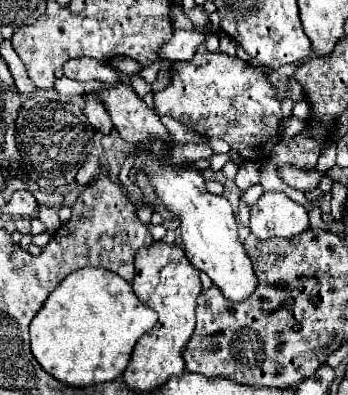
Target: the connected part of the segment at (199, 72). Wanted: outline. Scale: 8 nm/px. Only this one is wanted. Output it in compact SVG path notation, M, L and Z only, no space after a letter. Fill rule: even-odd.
M205 44L195 50L195 56L189 62L171 66L171 84L165 90L155 92L153 100L159 116L169 114L197 134L225 140L231 150L245 160L265 160L279 142L279 124L283 116L277 88L261 70L237 56L231 58L223 52L209 52L205 50Z

